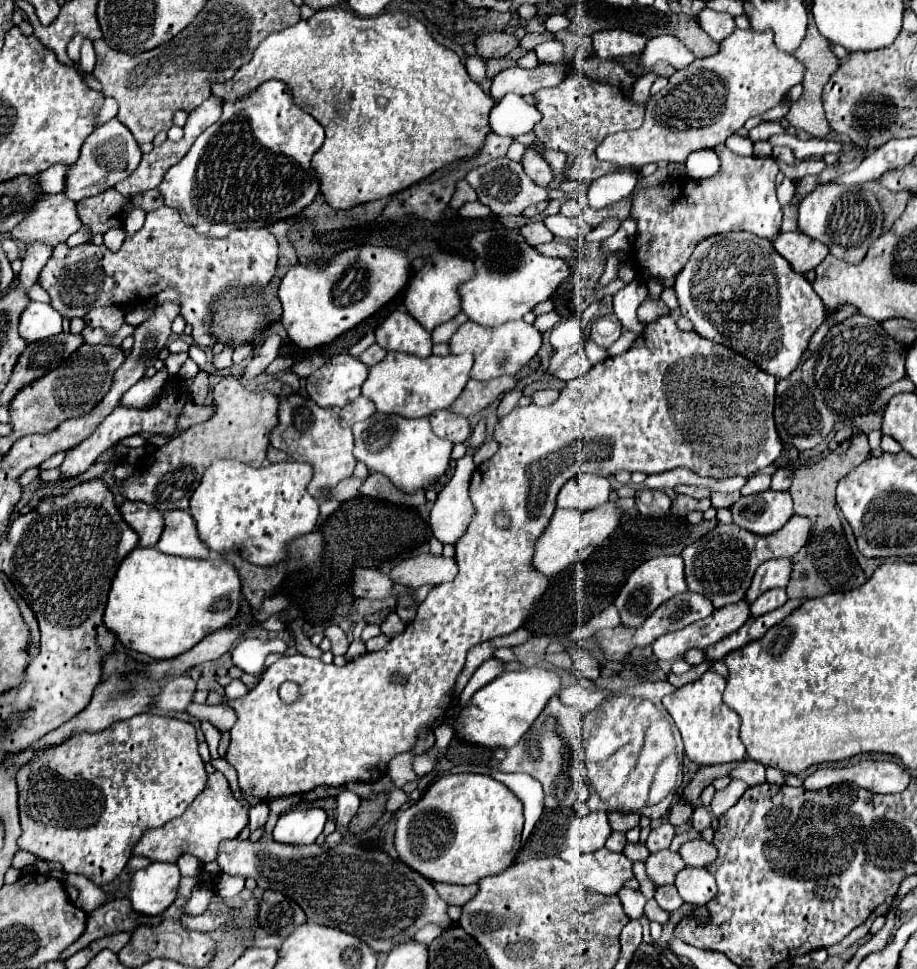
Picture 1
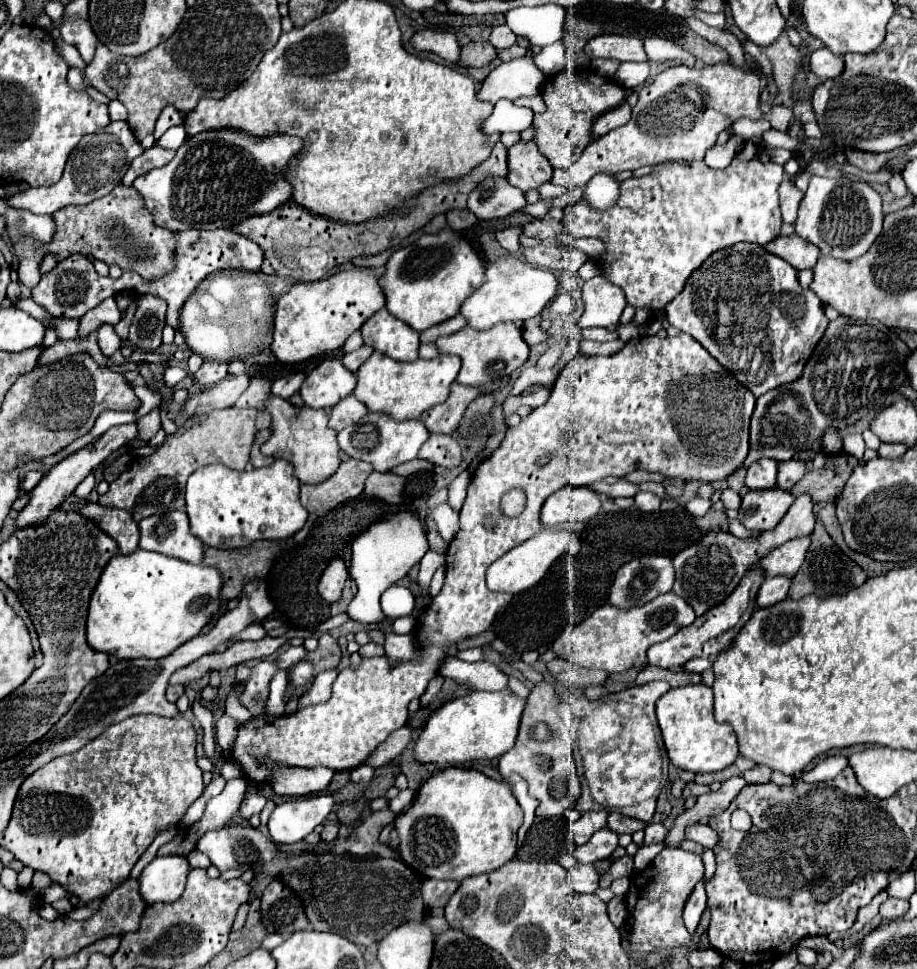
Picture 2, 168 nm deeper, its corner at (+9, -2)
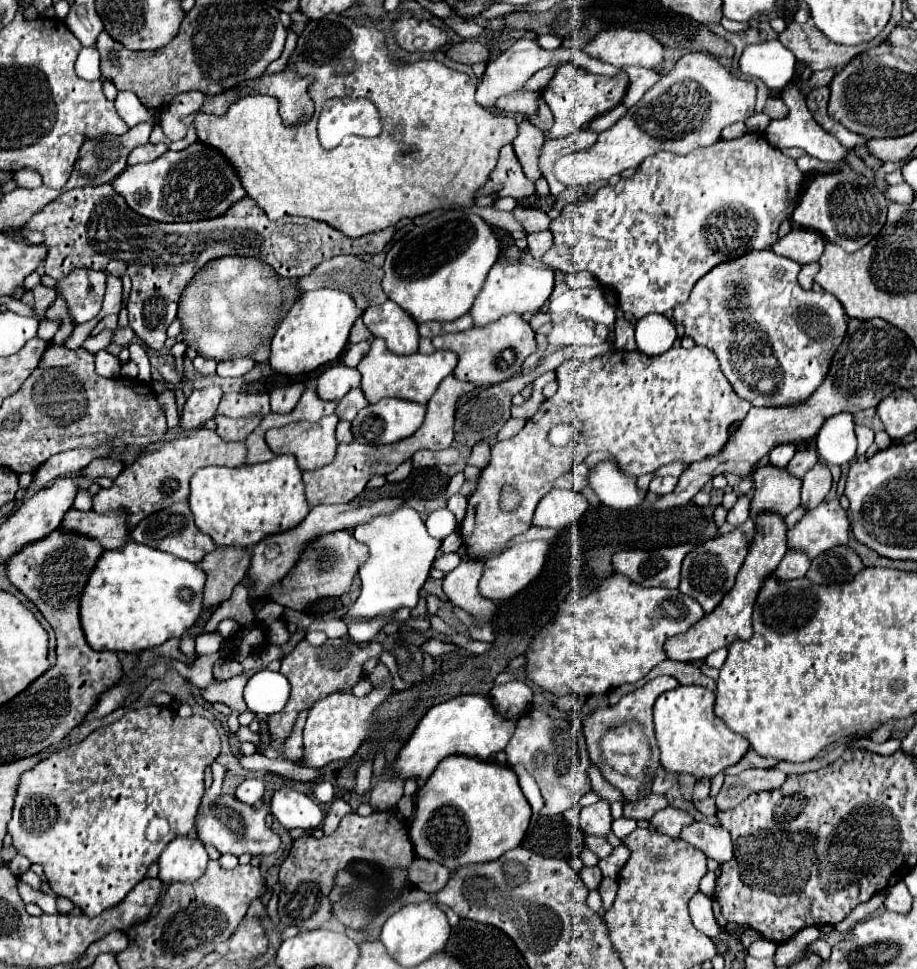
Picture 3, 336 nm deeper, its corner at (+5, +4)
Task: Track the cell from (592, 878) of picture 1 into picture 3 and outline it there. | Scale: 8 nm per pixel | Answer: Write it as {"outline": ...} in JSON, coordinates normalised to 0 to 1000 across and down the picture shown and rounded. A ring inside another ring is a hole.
{"outline":[[[651,893],[649,895],[636,895],[634,901],[631,901],[631,905],[636,907],[636,911],[638,911],[638,915],[642,920],[651,920],[653,913],[655,913],[655,909],[658,909],[658,901],[655,901],[655,897]]]}

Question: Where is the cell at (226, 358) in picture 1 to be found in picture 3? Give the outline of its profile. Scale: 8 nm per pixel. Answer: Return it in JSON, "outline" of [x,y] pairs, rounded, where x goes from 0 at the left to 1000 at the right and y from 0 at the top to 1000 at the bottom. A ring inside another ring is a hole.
{"outline":[[[213,368],[213,370],[210,370],[210,379],[213,379],[213,383],[219,385],[219,387],[234,387],[237,375],[230,373],[230,370],[224,370],[224,368]]]}

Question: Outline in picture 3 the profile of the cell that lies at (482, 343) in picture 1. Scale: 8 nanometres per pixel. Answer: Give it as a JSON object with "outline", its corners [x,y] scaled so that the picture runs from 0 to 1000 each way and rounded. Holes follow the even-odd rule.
{"outline":[[[551,325],[542,329],[540,333],[533,333],[529,337],[516,337],[503,344],[492,346],[479,346],[472,350],[474,360],[490,360],[498,364],[501,375],[494,383],[494,387],[503,393],[514,393],[522,399],[531,399],[538,395],[546,395],[564,387],[573,375],[573,370],[583,362],[583,344],[579,342],[577,333],[568,329],[568,325]]]}

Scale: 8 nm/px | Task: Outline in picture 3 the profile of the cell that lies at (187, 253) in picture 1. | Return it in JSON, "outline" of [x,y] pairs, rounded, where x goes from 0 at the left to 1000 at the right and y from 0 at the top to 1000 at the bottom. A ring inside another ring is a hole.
{"outline":[[[80,278],[77,284],[71,284],[60,292],[62,304],[67,304],[73,311],[75,325],[82,333],[93,333],[101,329],[110,321],[112,304],[115,304],[115,282],[112,280],[97,280],[97,278]]]}

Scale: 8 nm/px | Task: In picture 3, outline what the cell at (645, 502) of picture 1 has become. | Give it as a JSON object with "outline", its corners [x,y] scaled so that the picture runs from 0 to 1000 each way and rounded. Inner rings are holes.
{"outline":[[[712,492],[708,507],[714,511],[725,511],[725,509],[732,509],[736,501],[738,501],[738,492]]]}

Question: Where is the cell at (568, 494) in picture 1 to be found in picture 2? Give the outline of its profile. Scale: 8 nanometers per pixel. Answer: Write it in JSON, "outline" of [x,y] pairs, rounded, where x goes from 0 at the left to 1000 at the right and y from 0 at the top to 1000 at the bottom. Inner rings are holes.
{"outline":[[[614,503],[605,507],[590,525],[592,542],[636,540],[649,534],[655,525],[653,513],[638,503]]]}

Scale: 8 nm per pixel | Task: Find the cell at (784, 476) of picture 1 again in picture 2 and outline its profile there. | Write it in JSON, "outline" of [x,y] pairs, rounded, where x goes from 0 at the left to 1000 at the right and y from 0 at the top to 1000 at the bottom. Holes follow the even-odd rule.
{"outline":[[[860,474],[850,480],[850,492],[847,492],[847,503],[852,505],[865,505],[867,498],[876,494],[880,488],[880,480],[874,474]]]}

